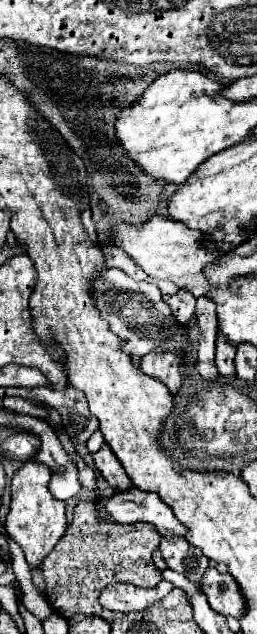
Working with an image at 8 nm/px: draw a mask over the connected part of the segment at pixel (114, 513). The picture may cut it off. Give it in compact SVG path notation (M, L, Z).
M136 487L98 499L96 509L108 523L148 521L156 525L162 535L186 535L184 525L176 519L174 511L160 499L160 495L146 493Z

